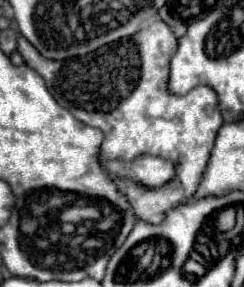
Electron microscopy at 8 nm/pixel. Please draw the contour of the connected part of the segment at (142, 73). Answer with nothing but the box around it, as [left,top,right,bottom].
[17,20,223,222]

